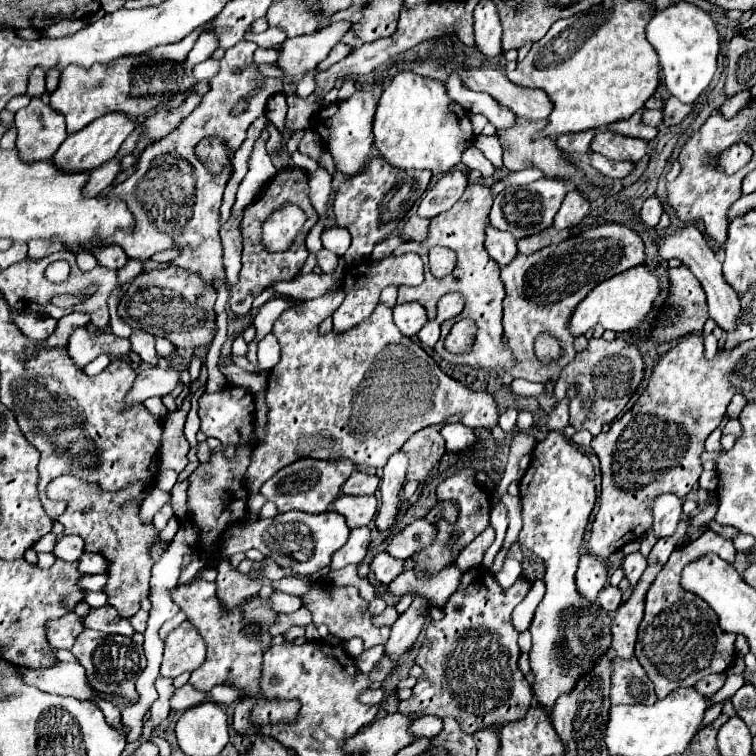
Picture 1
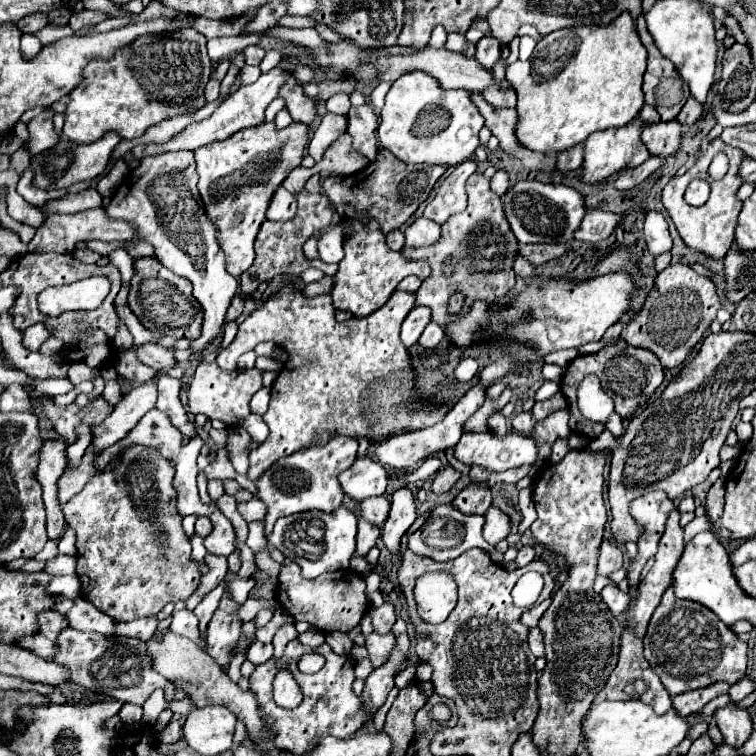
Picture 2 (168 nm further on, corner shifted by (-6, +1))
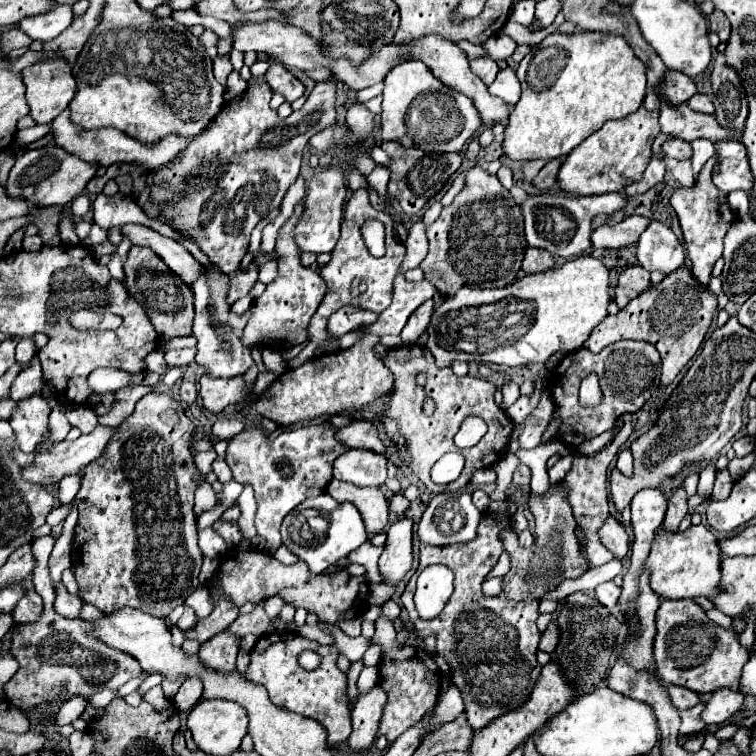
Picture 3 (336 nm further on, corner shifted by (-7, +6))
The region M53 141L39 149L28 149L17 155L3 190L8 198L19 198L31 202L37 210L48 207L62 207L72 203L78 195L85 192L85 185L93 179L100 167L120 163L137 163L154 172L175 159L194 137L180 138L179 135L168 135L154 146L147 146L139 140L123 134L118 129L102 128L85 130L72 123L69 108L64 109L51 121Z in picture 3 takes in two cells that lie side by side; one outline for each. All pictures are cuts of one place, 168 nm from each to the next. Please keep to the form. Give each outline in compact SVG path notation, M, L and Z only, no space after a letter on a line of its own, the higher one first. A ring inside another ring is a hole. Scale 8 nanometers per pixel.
M69 108L64 109L61 114L57 115L51 121L50 126L50 132L53 133L53 144L56 147L61 147L67 153L75 155L76 158L81 159L83 162L94 163L97 168L108 168L113 163L137 163L144 165L151 173L163 165L168 165L170 160L175 159L175 156L183 151L194 138L180 138L179 135L168 135L167 138L154 143L154 146L147 146L140 143L139 140L123 134L118 129L102 128L87 131L83 127L72 123Z
M53 142L39 149L28 149L17 155L3 190L8 198L19 198L31 202L37 210L48 207L62 207L72 203L78 195L85 192L85 185L93 179L98 171L94 163L83 162L56 147Z

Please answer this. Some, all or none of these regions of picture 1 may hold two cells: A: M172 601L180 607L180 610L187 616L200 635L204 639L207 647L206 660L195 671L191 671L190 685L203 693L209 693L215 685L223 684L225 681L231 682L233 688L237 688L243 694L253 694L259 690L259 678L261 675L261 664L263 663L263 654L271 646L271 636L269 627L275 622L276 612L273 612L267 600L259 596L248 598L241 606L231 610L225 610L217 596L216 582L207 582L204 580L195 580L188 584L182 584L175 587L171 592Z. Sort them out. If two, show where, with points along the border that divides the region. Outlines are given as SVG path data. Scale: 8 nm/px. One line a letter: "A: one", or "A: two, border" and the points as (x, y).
A: one

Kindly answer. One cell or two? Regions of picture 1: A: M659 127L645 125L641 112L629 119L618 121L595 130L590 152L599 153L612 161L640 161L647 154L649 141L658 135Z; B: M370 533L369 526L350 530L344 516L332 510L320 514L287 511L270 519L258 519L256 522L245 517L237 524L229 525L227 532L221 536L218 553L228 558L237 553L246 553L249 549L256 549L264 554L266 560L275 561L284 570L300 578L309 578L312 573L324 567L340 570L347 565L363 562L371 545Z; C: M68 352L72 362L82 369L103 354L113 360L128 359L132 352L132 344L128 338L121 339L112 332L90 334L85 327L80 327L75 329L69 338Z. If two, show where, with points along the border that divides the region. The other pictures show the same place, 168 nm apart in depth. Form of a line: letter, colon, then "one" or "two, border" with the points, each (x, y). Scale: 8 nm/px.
A: two, border (607, 128), (620, 134), (642, 138), (648, 142)
B: two, border (350, 530), (348, 538), (332, 555), (329, 565)
C: one

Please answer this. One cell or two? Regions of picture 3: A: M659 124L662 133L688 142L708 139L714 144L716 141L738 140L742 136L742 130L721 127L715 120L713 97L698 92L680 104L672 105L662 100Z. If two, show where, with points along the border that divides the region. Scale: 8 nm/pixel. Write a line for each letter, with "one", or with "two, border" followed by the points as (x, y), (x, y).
A: two, border (685, 102), (695, 110), (713, 114)

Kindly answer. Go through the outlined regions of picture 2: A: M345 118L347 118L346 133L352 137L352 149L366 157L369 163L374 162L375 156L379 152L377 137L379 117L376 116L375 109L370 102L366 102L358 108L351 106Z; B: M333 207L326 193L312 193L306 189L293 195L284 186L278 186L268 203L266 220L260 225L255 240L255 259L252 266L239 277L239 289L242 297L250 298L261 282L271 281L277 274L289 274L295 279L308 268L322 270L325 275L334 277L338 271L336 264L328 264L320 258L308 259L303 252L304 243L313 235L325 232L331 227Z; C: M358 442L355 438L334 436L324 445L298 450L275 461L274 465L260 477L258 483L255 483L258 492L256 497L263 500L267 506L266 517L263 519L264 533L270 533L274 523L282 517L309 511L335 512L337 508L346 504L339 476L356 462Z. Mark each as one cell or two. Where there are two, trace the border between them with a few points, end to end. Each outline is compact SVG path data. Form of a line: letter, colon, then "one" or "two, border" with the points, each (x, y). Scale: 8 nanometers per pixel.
A: one
B: two, border (295, 195), (296, 211), (289, 219), (267, 219)
C: one

